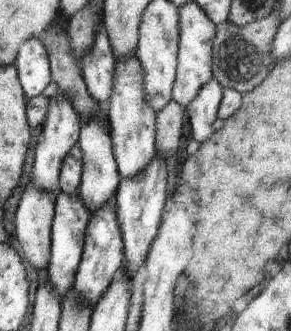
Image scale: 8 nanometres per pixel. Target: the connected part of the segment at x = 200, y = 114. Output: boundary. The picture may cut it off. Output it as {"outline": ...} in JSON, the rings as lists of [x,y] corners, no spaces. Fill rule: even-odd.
{"outline":[[[210,80],[200,90],[195,100],[185,109],[188,110],[193,139],[202,144],[215,131],[212,127],[223,97],[224,89],[218,81]]]}

